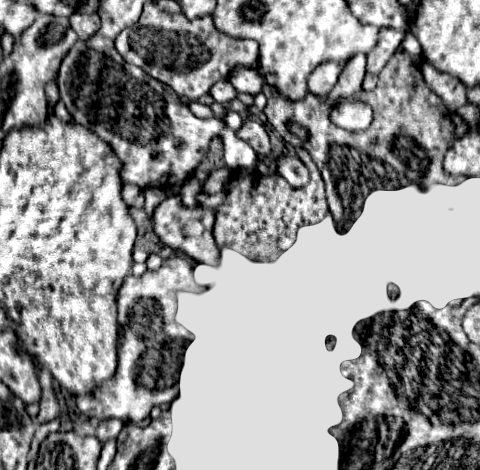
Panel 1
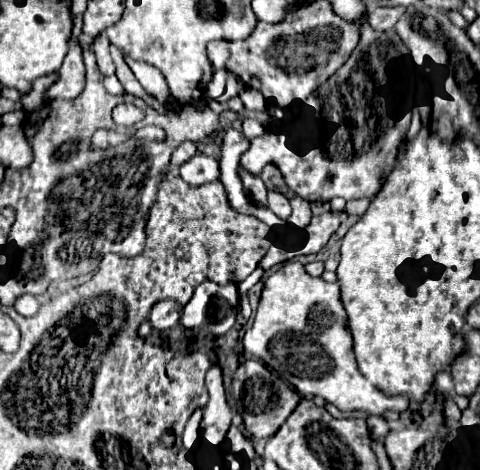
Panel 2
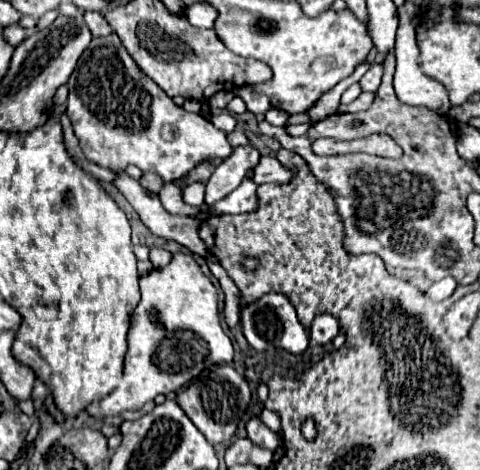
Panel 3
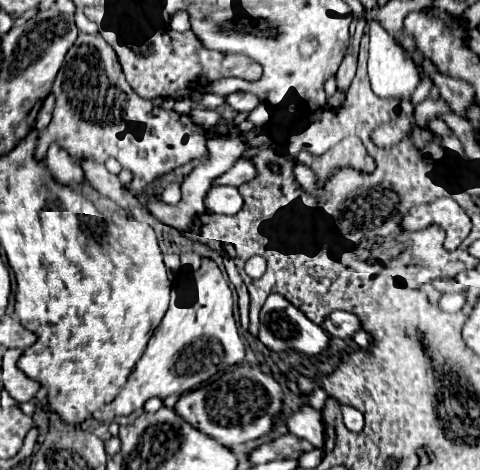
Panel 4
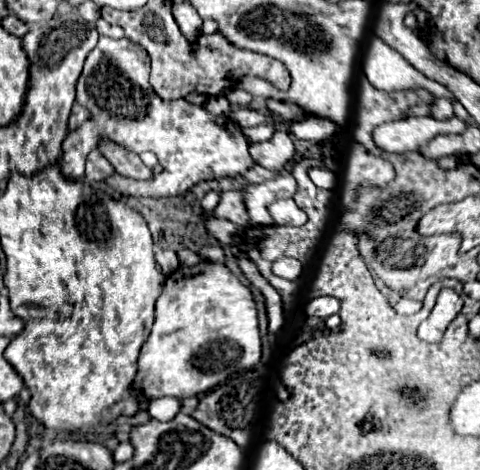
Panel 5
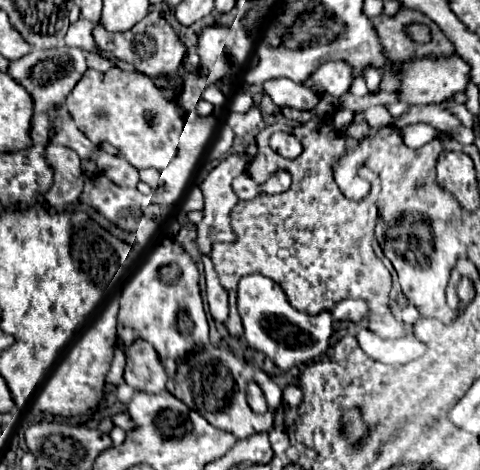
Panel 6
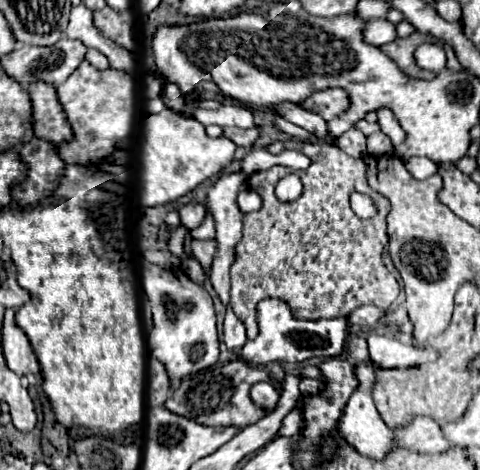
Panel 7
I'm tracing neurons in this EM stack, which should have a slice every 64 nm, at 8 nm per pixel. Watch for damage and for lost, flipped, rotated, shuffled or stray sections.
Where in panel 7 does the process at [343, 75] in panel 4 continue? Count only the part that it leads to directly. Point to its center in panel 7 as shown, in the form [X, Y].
[329, 104]

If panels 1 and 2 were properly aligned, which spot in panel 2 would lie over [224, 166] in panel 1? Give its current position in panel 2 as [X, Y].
[266, 183]

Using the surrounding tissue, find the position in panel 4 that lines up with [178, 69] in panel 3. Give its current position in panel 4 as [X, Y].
[158, 70]

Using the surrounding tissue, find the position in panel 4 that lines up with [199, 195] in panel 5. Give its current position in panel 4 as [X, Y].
[159, 196]

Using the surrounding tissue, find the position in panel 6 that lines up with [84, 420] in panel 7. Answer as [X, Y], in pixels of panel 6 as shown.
[40, 410]

